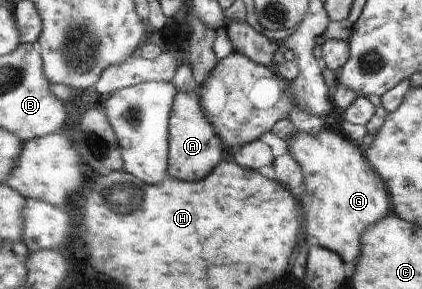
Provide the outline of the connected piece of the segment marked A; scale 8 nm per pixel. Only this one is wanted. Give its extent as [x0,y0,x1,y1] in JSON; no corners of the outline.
[170,92,223,182]

